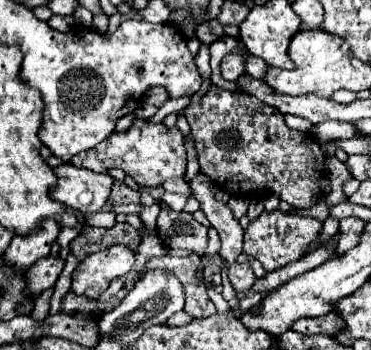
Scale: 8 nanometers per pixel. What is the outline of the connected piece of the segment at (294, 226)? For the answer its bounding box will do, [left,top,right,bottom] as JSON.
[243,209,323,273]

